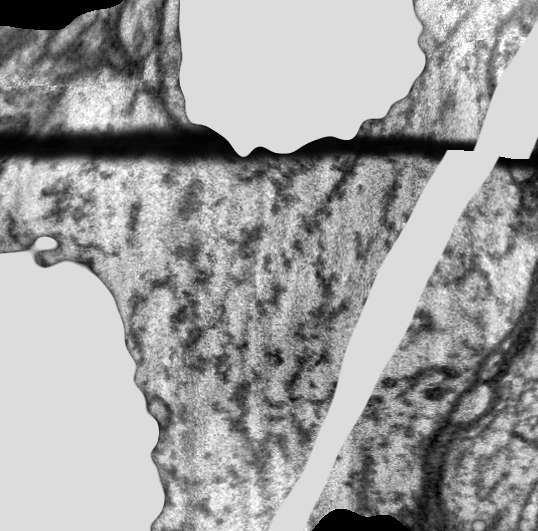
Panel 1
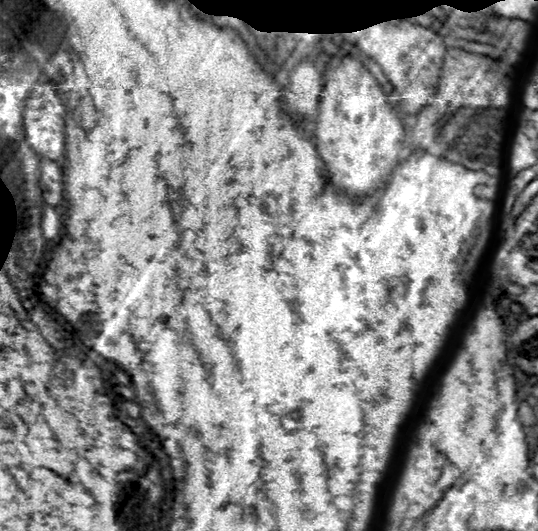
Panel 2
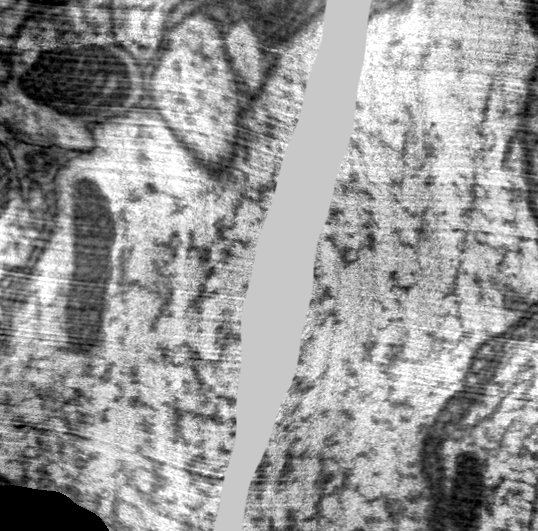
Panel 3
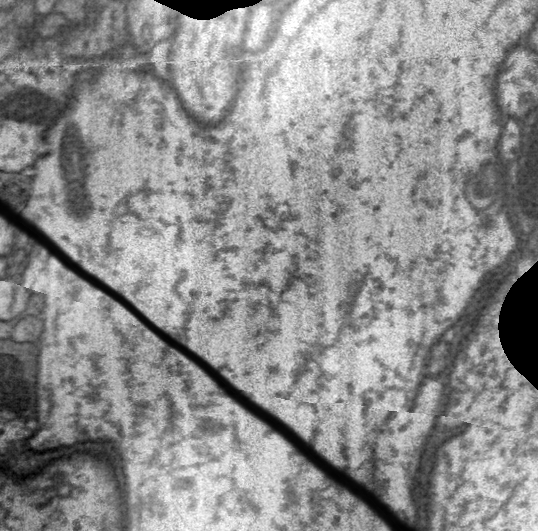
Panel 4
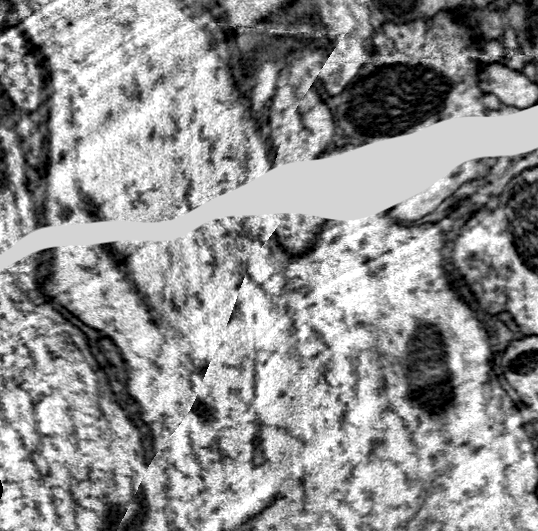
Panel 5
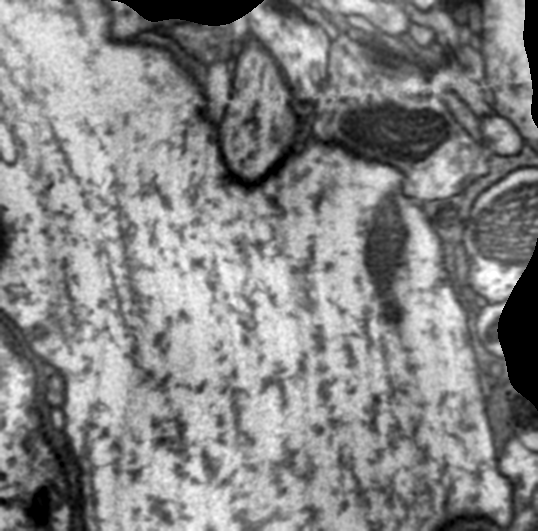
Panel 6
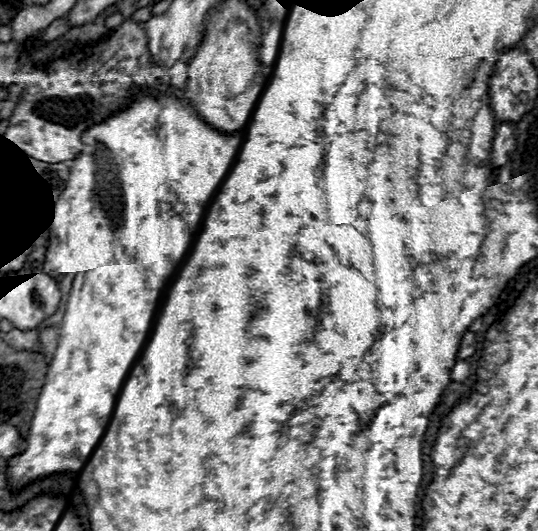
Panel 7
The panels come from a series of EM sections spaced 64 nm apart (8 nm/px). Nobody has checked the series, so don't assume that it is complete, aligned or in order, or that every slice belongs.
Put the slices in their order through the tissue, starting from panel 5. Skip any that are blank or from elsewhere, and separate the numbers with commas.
5, 3, 2, 6, 7, 4, 1

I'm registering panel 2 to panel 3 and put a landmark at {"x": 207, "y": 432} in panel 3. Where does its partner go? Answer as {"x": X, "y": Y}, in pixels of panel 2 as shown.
{"x": 369, "y": 471}

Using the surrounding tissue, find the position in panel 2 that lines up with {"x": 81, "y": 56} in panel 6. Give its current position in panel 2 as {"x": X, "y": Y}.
{"x": 175, "y": 25}

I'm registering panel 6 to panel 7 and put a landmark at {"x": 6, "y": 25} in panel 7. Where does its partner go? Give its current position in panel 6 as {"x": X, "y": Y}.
{"x": 463, "y": 23}

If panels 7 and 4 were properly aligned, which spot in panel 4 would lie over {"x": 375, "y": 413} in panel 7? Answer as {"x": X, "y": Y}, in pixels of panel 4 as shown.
{"x": 362, "y": 448}

